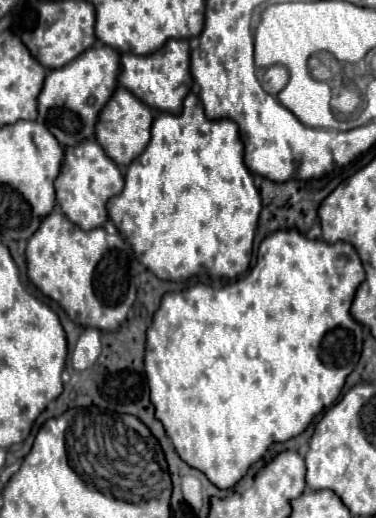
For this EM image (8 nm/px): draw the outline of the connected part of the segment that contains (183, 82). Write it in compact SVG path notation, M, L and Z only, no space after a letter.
M168 39L158 51L150 55L120 55L120 73L118 85L132 91L140 101L158 111L178 113L182 109L182 101L190 91L192 75L190 75L190 45L186 39Z

